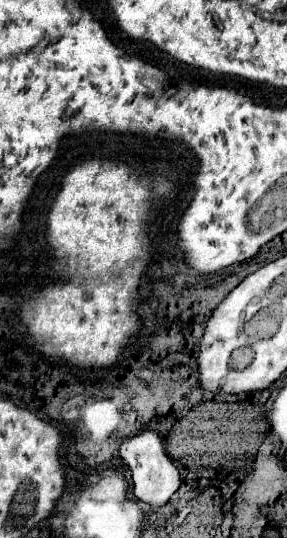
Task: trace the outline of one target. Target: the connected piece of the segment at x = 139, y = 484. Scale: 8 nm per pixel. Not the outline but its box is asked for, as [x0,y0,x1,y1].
[121,432,181,506]

